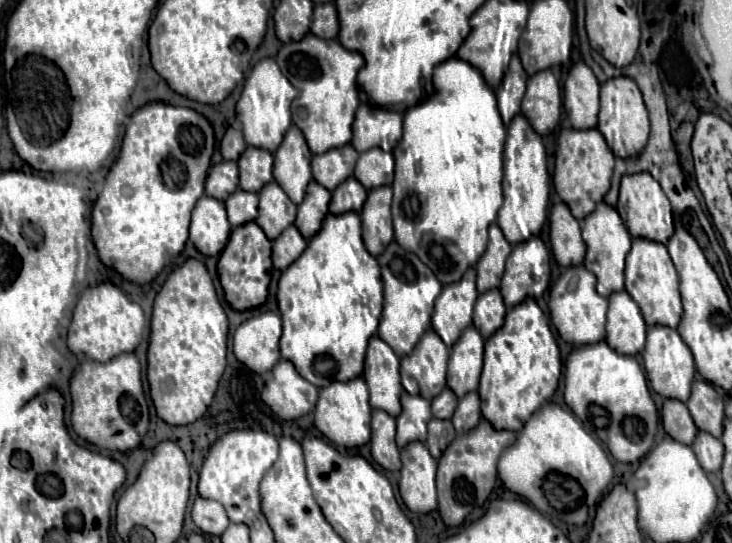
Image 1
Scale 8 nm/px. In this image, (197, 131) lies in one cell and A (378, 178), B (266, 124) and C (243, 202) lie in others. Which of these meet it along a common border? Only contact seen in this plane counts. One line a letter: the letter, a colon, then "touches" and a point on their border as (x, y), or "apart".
A: apart
B: apart
C: apart

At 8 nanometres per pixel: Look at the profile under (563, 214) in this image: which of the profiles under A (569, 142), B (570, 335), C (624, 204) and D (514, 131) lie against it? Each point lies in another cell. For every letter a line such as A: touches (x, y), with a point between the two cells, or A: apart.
A: touches (570, 211)
B: touches (572, 266)
C: apart
D: touches (548, 214)

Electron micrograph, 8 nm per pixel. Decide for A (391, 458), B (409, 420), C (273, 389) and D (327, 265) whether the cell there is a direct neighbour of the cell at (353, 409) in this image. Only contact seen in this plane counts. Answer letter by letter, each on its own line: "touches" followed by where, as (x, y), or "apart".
A: touches (370, 426)
B: apart
C: touches (316, 399)
D: touches (340, 381)

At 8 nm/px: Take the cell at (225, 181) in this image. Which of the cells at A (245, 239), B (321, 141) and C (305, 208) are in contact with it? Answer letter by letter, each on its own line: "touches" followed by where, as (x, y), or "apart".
A: apart
B: apart
C: apart

